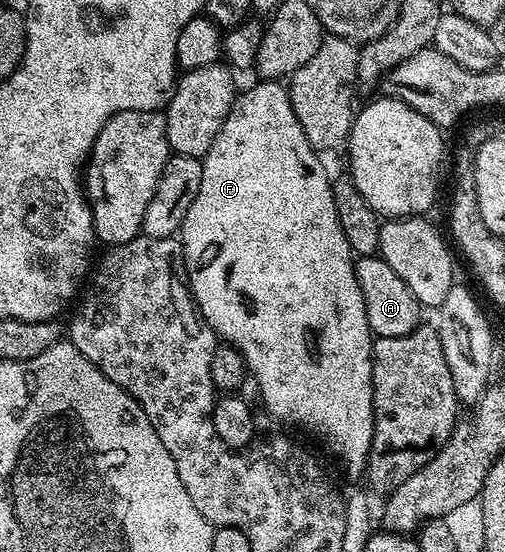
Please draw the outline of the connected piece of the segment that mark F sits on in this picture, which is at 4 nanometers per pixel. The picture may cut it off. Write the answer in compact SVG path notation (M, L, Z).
M274 80L256 82L253 88L242 91L235 97L232 108L221 129L218 130L213 144L202 157L202 186L186 210L184 225L180 227L178 239L184 249L184 274L188 277L188 287L196 300L200 318L209 324L213 332L223 343L238 349L248 367L251 379L256 379L256 388L260 391L260 400L268 407L272 416L285 420L288 424L297 424L308 432L313 432L342 463L348 464L352 472L365 471L370 446L374 418L372 417L372 341L370 326L366 322L366 302L358 286L354 253L334 210L332 180L326 169L320 165L321 157L310 146L302 126L292 109L288 89L283 83Z

